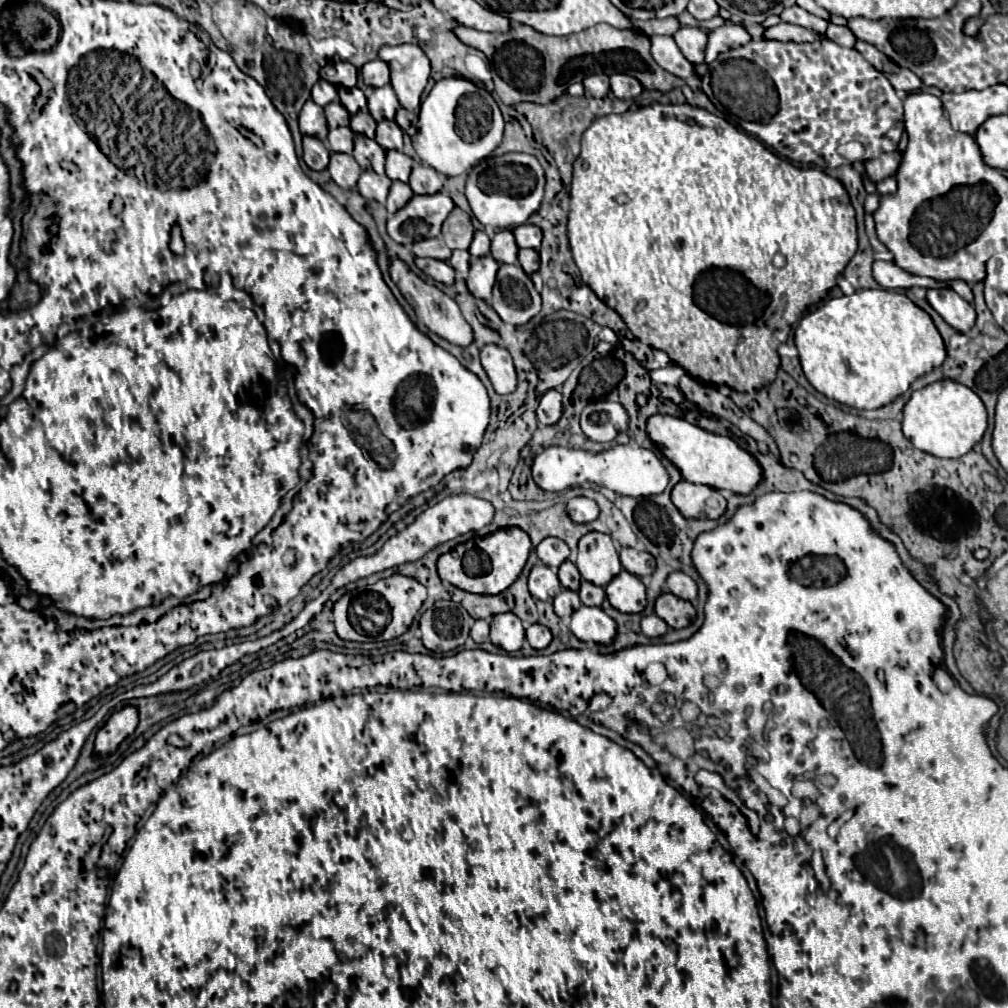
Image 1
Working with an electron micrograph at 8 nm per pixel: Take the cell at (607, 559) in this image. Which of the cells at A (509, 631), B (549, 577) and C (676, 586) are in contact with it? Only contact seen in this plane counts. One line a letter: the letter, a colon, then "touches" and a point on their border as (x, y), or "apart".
A: apart
B: apart
C: apart

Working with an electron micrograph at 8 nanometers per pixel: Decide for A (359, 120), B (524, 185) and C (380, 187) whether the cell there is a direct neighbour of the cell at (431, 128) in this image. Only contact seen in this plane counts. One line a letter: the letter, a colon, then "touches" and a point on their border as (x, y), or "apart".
A: apart
B: touches (478, 161)
C: apart

